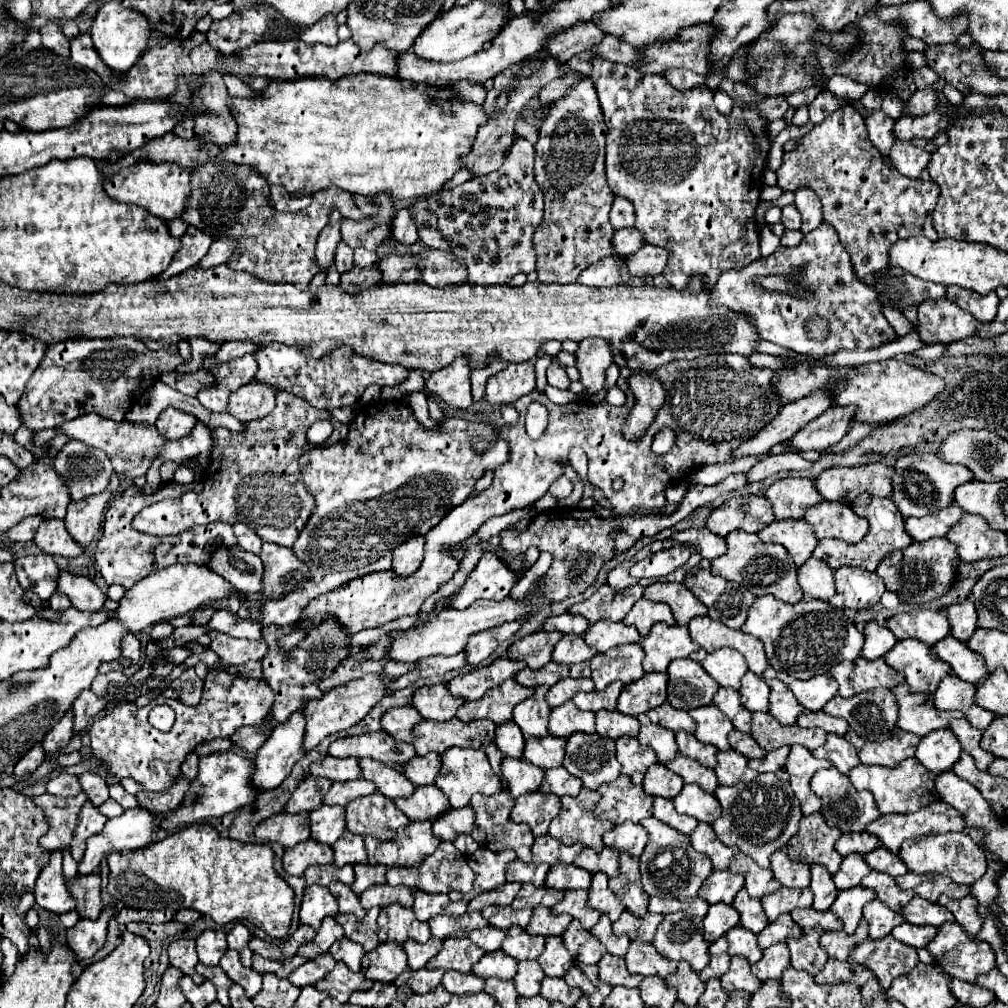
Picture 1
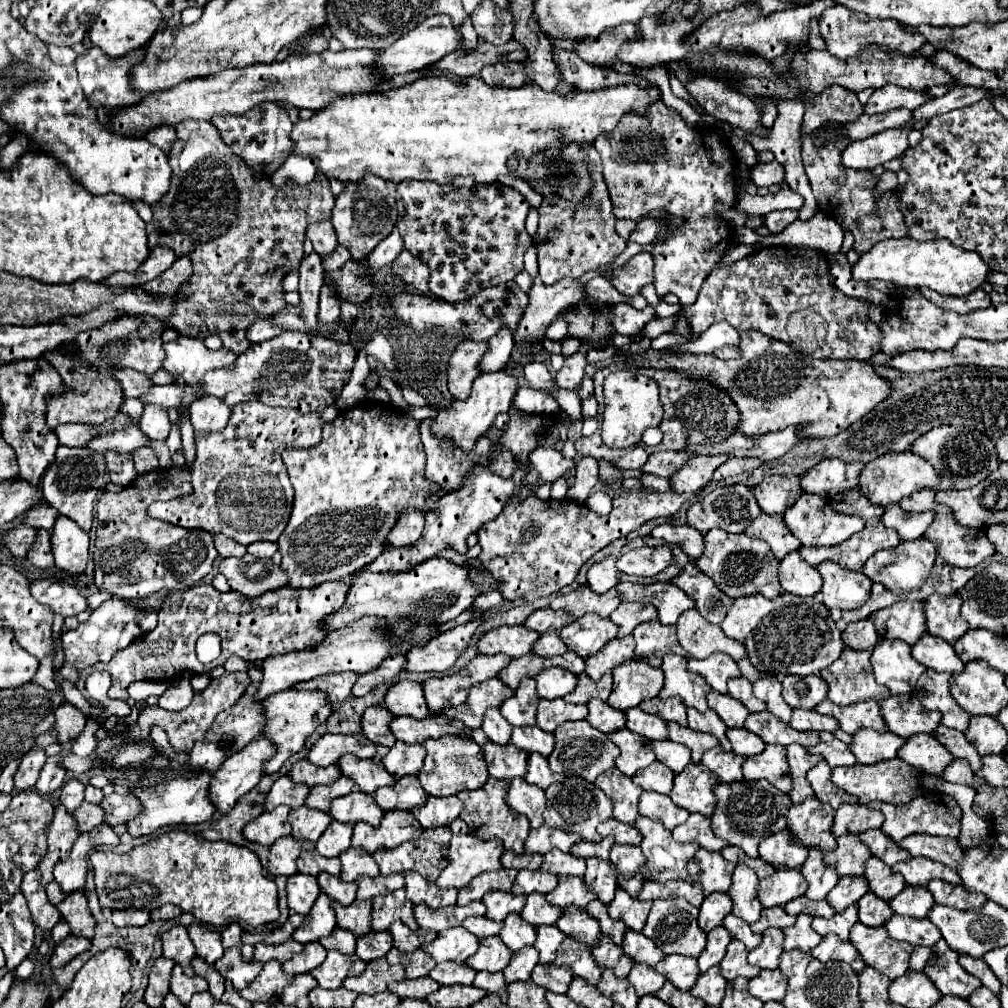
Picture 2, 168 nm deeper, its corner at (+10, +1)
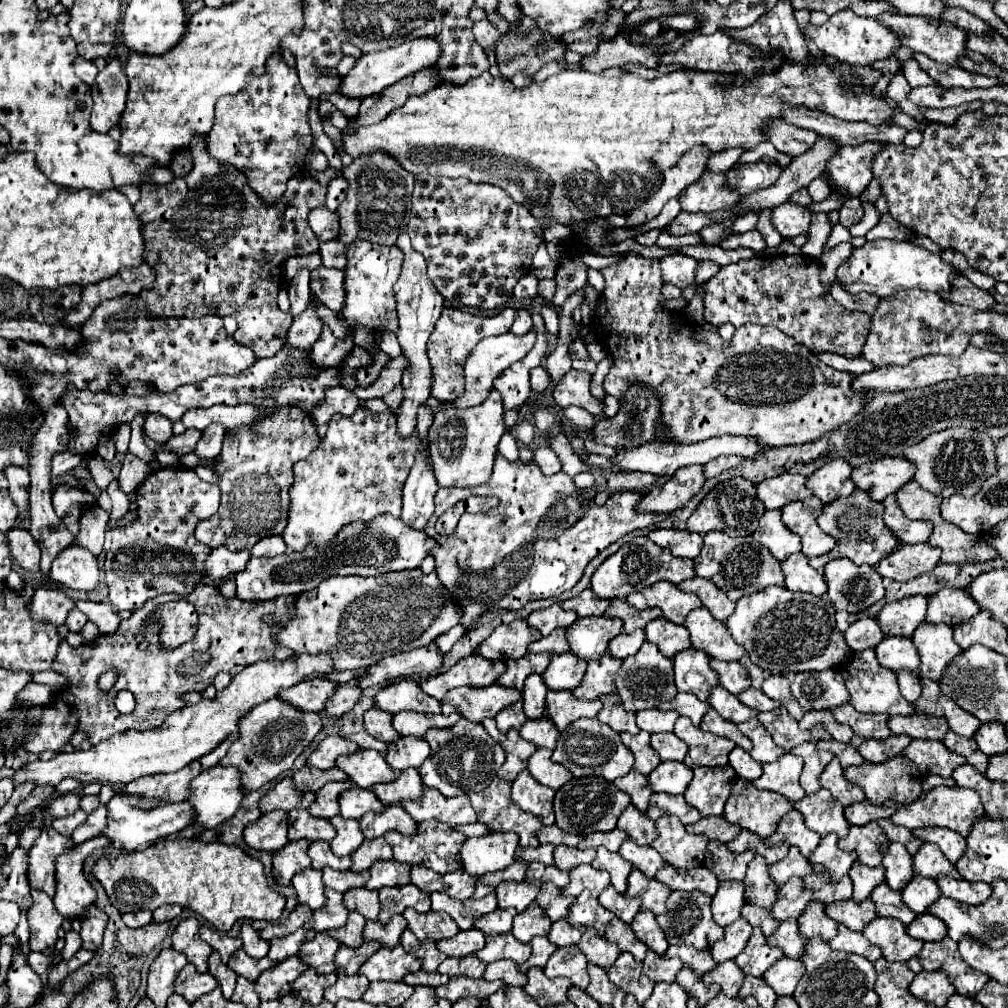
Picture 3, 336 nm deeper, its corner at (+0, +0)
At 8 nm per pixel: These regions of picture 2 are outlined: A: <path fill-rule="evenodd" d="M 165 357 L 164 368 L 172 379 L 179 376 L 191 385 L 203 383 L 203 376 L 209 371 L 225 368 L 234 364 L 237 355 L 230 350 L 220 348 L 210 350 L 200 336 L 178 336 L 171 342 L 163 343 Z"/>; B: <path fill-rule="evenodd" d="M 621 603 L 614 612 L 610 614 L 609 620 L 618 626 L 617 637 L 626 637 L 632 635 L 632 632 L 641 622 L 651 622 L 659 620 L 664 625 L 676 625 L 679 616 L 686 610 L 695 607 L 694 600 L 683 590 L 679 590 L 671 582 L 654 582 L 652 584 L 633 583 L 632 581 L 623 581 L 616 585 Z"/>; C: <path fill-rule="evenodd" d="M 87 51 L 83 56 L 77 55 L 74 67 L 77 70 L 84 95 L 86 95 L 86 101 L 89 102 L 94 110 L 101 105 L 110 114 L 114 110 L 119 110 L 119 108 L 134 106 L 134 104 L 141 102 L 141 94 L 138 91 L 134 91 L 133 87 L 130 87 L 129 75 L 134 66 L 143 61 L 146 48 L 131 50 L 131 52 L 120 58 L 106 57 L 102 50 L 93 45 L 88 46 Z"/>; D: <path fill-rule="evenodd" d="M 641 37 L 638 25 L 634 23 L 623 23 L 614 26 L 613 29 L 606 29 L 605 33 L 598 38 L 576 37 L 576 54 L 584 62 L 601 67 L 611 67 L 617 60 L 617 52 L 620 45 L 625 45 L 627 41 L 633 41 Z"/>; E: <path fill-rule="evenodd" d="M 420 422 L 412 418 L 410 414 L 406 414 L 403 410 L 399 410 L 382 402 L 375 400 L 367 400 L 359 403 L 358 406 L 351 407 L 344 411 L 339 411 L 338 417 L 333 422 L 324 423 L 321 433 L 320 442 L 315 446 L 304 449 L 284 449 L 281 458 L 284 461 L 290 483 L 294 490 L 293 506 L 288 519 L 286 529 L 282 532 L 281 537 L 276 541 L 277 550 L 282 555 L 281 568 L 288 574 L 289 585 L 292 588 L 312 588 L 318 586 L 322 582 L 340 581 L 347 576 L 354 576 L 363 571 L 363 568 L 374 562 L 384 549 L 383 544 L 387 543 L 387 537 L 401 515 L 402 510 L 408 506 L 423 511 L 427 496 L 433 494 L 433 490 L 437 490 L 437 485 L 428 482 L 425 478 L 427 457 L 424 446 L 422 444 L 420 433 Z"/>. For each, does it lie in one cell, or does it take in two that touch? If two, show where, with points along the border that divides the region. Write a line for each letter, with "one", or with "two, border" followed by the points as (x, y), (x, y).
A: one
B: two, border (621, 602), (651, 604), (657, 612), (659, 619)
C: one
D: one
E: one

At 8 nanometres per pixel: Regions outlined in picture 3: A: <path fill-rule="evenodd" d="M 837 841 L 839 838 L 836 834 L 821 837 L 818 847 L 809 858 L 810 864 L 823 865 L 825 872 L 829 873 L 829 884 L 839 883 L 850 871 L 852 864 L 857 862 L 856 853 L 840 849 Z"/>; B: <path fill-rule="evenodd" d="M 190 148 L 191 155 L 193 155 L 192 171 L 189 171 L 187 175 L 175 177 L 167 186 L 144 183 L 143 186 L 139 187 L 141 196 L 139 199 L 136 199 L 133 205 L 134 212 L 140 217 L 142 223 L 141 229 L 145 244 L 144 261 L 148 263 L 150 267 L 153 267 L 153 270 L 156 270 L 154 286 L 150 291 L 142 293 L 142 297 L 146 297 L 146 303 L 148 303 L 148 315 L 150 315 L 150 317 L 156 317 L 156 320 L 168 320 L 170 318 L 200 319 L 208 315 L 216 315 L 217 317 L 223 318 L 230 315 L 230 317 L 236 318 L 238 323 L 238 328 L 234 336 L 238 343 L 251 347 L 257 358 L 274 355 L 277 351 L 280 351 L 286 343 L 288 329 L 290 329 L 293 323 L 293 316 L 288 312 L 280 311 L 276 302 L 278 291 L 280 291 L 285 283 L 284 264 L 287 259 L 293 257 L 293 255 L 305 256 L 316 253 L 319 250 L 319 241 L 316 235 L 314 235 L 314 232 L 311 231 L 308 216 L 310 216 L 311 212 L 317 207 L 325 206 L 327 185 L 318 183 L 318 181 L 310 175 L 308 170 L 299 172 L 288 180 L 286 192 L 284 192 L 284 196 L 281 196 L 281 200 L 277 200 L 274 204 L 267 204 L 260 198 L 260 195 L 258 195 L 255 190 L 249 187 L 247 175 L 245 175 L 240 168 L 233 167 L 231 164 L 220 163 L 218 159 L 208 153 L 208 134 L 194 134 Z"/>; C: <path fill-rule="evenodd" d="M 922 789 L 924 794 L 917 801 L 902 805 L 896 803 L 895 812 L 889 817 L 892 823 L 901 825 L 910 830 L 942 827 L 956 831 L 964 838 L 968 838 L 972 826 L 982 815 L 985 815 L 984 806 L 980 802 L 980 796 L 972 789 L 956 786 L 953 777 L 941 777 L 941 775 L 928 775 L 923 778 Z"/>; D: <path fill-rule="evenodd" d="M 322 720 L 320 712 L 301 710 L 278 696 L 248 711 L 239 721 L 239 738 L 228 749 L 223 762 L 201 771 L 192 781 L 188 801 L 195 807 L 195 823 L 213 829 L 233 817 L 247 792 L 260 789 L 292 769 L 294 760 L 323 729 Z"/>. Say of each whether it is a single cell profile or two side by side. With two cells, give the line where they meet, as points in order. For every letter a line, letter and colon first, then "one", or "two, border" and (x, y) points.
A: one
B: one
C: two, border (955, 786), (938, 785), (924, 792)
D: two, border (220, 765), (234, 764), (239, 768), (246, 792)

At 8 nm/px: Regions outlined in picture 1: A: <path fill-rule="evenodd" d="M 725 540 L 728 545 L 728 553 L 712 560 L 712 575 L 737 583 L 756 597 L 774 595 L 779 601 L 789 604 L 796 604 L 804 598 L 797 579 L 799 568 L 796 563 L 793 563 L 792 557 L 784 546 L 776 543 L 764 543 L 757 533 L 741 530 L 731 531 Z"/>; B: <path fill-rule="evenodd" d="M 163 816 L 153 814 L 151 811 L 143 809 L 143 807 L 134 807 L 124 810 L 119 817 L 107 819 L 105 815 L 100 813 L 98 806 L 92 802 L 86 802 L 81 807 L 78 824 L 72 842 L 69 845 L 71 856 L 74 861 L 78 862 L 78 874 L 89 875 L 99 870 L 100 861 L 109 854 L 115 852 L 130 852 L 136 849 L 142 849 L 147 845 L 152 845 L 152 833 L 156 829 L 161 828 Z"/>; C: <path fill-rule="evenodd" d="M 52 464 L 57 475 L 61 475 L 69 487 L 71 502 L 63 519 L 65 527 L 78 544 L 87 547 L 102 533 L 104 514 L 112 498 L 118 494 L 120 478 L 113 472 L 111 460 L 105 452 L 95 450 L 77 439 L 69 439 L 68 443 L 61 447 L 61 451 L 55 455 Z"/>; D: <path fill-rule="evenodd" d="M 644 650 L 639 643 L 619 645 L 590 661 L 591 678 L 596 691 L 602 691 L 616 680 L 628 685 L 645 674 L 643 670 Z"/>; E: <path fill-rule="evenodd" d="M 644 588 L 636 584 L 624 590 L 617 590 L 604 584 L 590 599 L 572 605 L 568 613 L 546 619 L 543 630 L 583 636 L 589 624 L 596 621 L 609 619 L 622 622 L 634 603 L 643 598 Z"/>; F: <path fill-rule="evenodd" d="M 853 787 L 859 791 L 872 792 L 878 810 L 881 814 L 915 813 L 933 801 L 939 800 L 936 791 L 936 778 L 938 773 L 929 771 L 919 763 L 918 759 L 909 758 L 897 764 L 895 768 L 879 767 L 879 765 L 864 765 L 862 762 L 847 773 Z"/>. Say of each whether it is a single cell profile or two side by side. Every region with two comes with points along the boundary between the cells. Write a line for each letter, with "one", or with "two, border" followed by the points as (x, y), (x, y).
A: one
B: two, border (109, 820), (99, 832), (92, 834), (86, 840), (82, 857), (78, 862)
C: two, border (112, 471), (103, 490), (71, 502)
D: one
E: two, border (568, 612), (581, 614), (589, 623)
F: one

